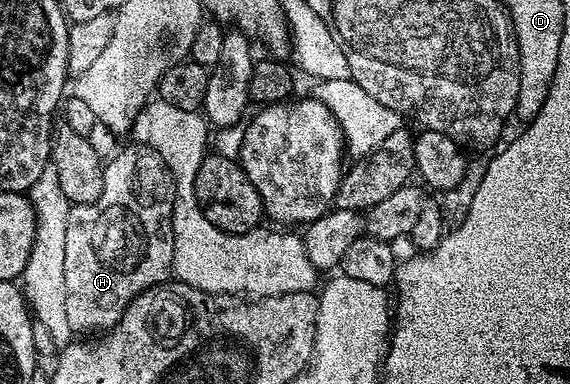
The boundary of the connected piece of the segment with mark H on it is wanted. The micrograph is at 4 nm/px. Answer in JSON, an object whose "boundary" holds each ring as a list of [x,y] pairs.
{"boundary":[[[132,145],[125,147],[113,160],[104,164],[103,189],[100,195],[93,202],[72,204],[67,215],[66,226],[66,260],[64,262],[64,281],[67,290],[67,321],[75,333],[105,333],[113,328],[115,324],[122,319],[123,313],[129,307],[135,296],[139,296],[147,288],[160,286],[166,282],[173,273],[174,259],[174,231],[173,231],[173,213],[174,201],[176,199],[176,187],[174,185],[173,172],[169,170],[161,156],[152,151],[147,145]]]}

